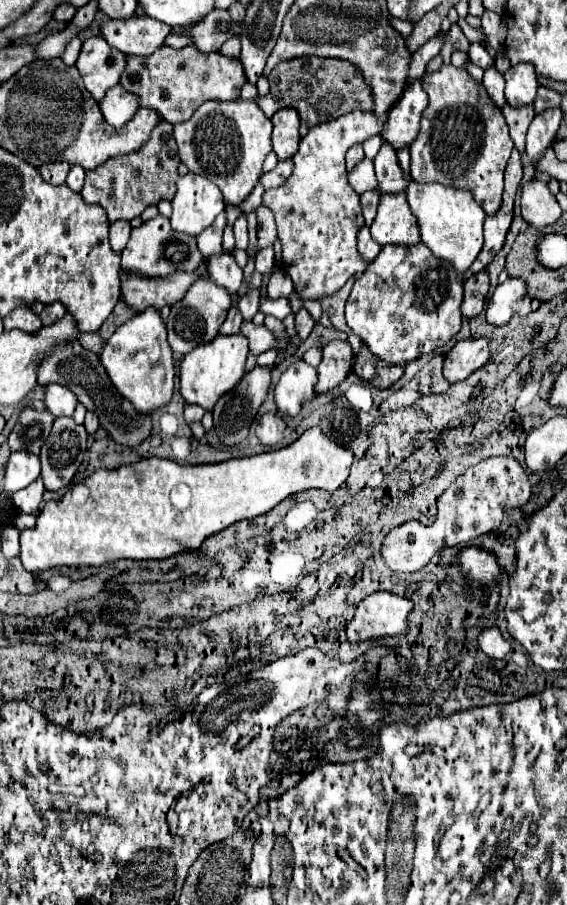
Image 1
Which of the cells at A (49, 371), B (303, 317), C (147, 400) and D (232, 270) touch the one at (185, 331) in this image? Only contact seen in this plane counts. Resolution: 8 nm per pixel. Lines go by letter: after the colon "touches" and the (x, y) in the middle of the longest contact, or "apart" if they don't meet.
A: apart
B: apart
C: touches (167, 338)
D: touches (220, 285)

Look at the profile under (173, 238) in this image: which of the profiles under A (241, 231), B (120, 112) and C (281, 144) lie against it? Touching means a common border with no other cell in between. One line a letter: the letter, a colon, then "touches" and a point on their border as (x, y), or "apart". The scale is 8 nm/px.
A: apart
B: apart
C: apart

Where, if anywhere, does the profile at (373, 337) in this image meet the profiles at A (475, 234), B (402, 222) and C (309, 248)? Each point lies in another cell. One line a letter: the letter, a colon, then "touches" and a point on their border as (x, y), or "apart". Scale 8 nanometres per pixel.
A: touches (440, 258)
B: touches (401, 244)
C: touches (363, 272)

